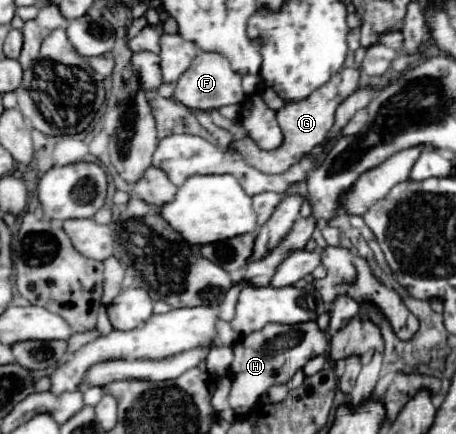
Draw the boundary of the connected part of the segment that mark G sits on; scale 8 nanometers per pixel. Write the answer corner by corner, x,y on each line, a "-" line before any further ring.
343,68
327,84
323,84
323,88
317,88
311,96
307,96
299,102
287,102
281,110
277,110
277,122
283,132
283,144
279,148
261,150
261,148
257,148
257,144
249,136
245,136
241,140
233,140
231,150
263,174
285,172
291,164
295,164
295,160
301,160
307,152
311,152
311,148
315,144
325,140
327,132
331,130
333,118
335,118
335,108
357,88
359,88
359,70
357,68

